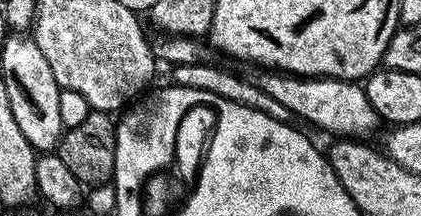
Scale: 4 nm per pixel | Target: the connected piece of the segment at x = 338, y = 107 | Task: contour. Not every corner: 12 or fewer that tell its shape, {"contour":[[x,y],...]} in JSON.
{"contour":[[278,71],[261,86],[280,109],[367,139],[381,125],[362,84]]}

